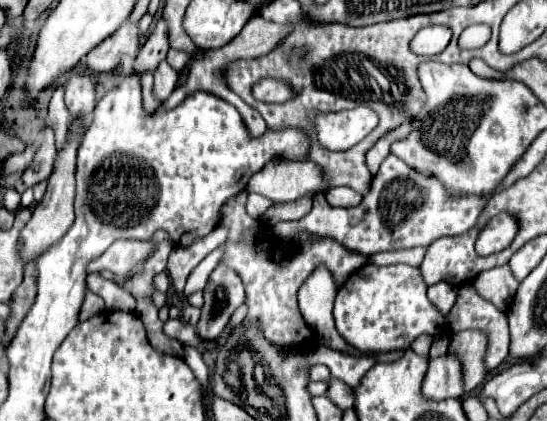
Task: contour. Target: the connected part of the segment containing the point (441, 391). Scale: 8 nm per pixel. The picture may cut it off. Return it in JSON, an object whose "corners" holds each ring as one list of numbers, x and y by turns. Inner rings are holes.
{"corners":[[445,353,429,361,429,371,423,381,423,393,429,399,461,397,463,389,463,365,455,353]]}

